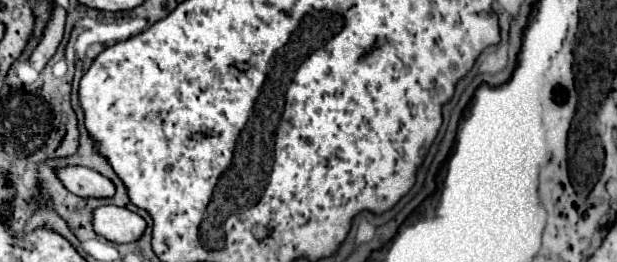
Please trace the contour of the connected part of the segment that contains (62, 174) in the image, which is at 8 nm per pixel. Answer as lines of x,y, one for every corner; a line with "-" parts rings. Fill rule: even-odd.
87,167
57,169
57,177
71,193
79,197
111,197
115,193
115,187
107,177

